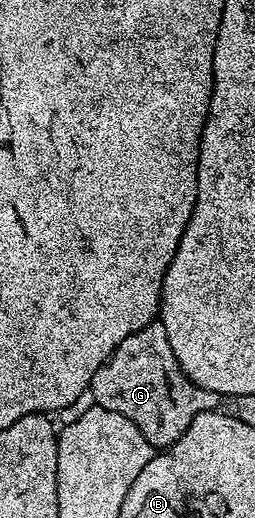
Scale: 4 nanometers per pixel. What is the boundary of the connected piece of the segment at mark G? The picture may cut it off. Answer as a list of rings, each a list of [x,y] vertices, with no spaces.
[[[161,321],[144,325],[144,329],[124,337],[104,365],[96,369],[89,392],[95,404],[128,417],[155,449],[173,447],[194,417],[215,410],[220,403],[218,394],[197,387],[180,369]]]

